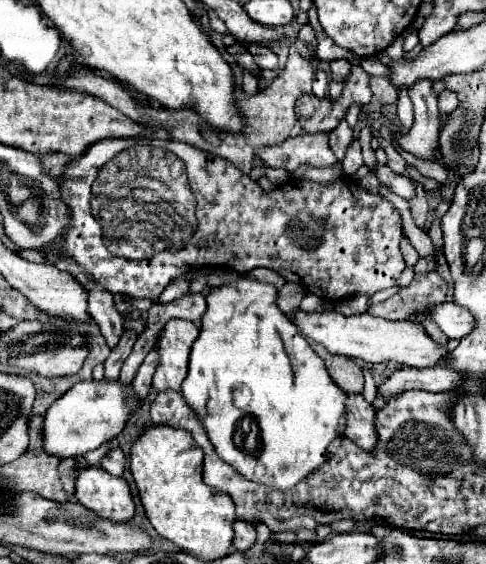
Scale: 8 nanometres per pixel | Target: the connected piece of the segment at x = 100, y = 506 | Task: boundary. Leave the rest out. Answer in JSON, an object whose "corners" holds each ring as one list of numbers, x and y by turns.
{"corners":[[89,466,77,476,75,488,77,500,99,518,119,524,133,520,135,502,125,478,115,478,99,466]]}

